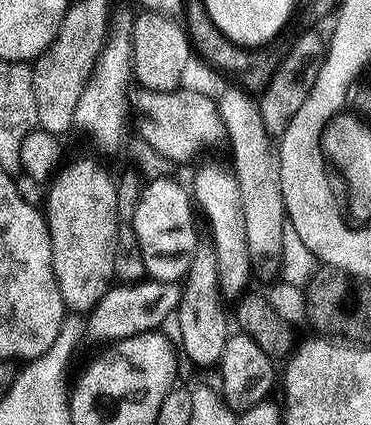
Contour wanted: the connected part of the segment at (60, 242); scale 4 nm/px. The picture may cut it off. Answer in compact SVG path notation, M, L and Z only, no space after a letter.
M93 157L62 164L48 182L43 202L51 235L51 263L66 310L88 314L114 284L117 246L117 182Z

